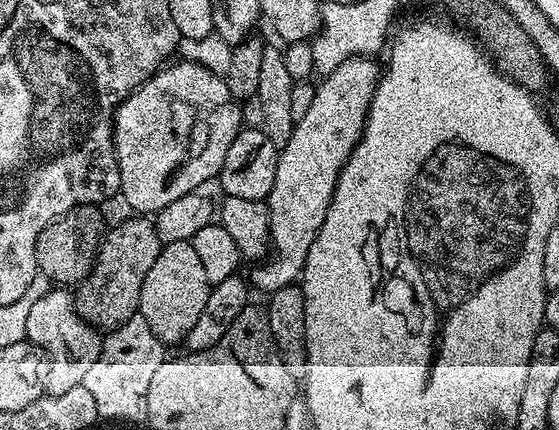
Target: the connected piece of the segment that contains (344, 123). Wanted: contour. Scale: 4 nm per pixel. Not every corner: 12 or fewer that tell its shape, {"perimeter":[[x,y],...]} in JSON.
{"perimeter":[[350,57],[316,84],[266,201],[271,294],[301,279],[382,75]]}

